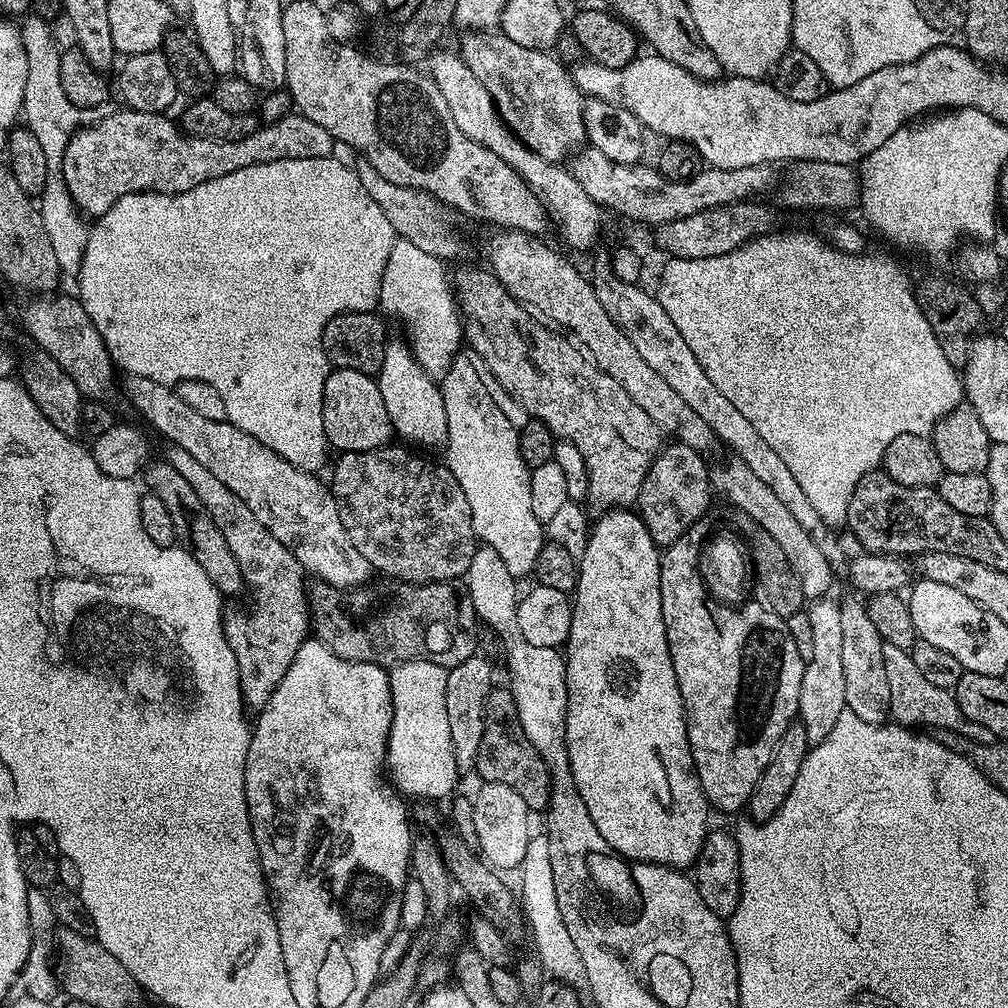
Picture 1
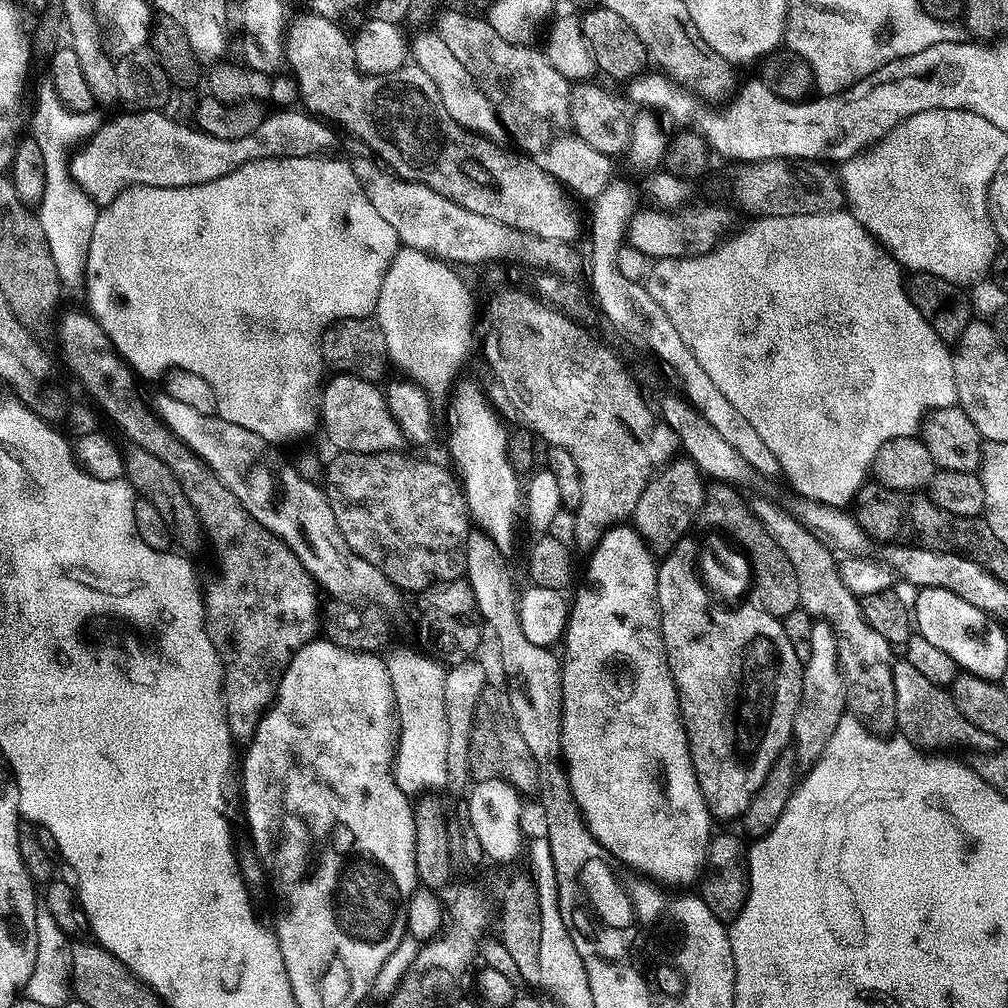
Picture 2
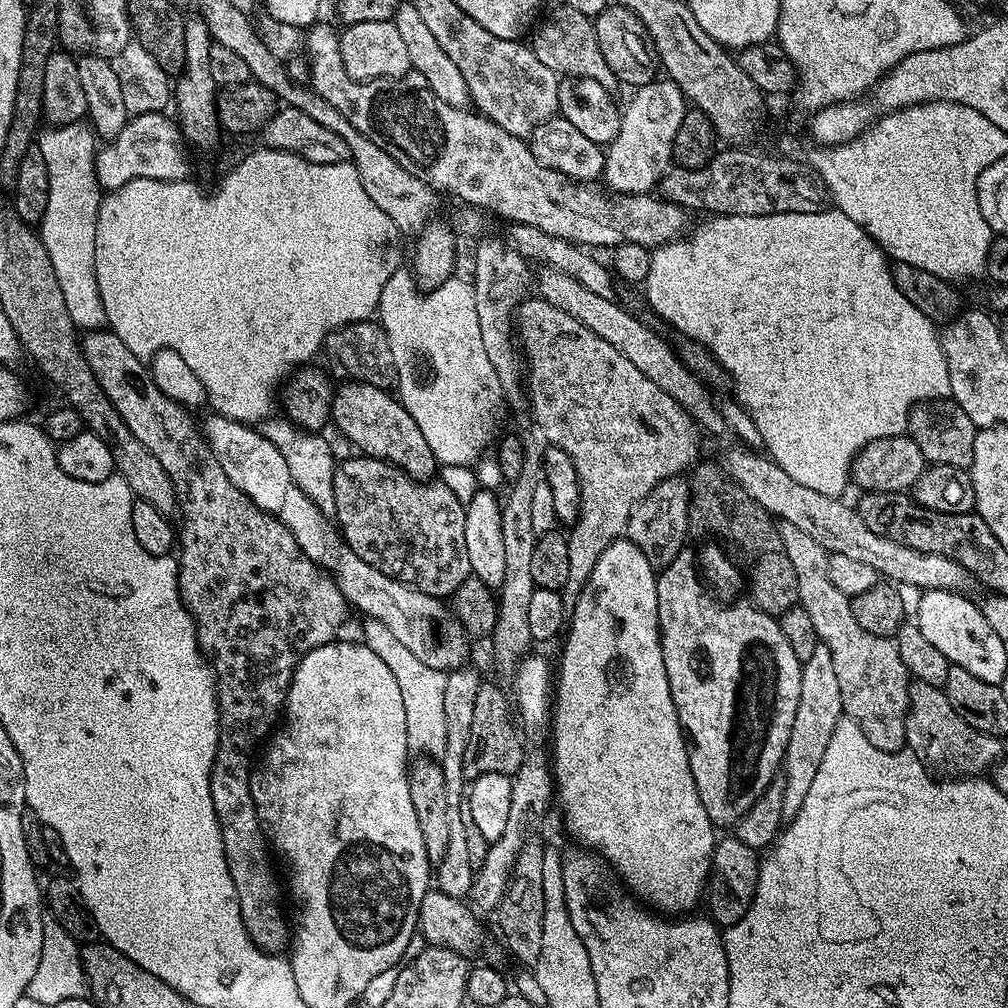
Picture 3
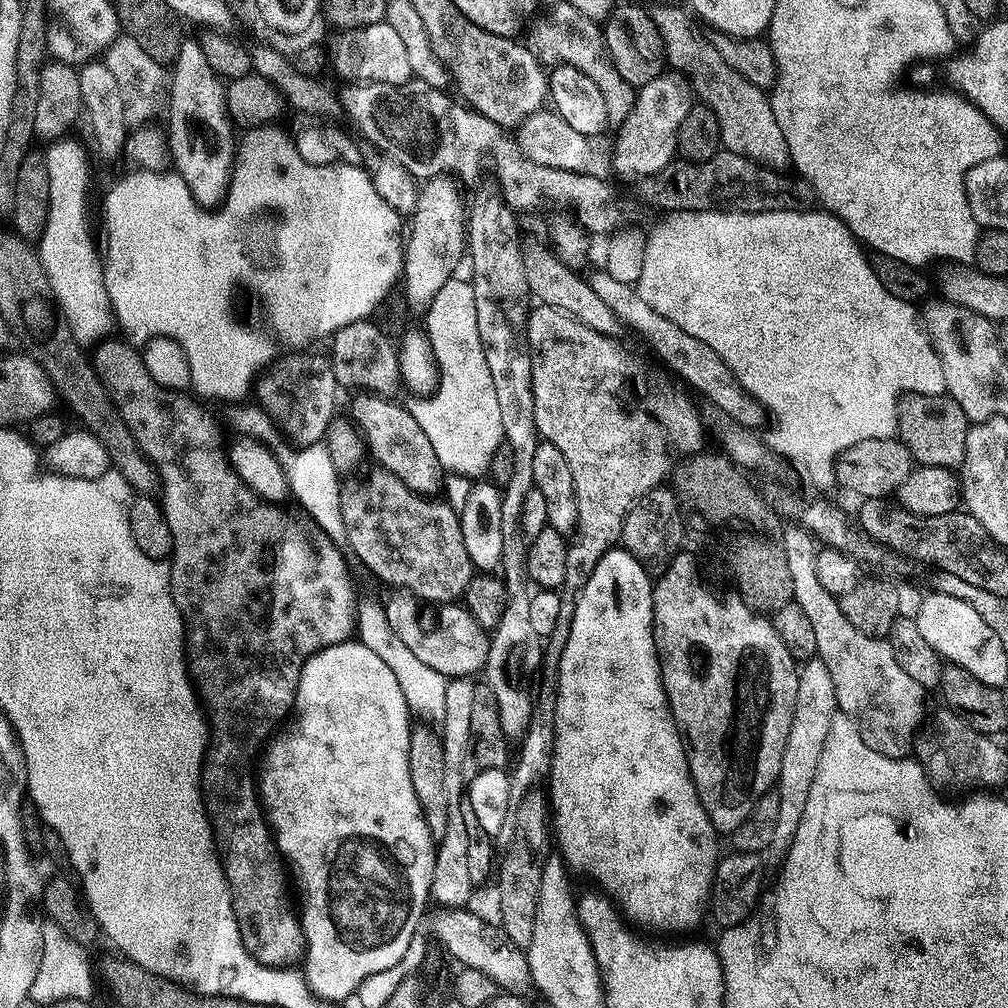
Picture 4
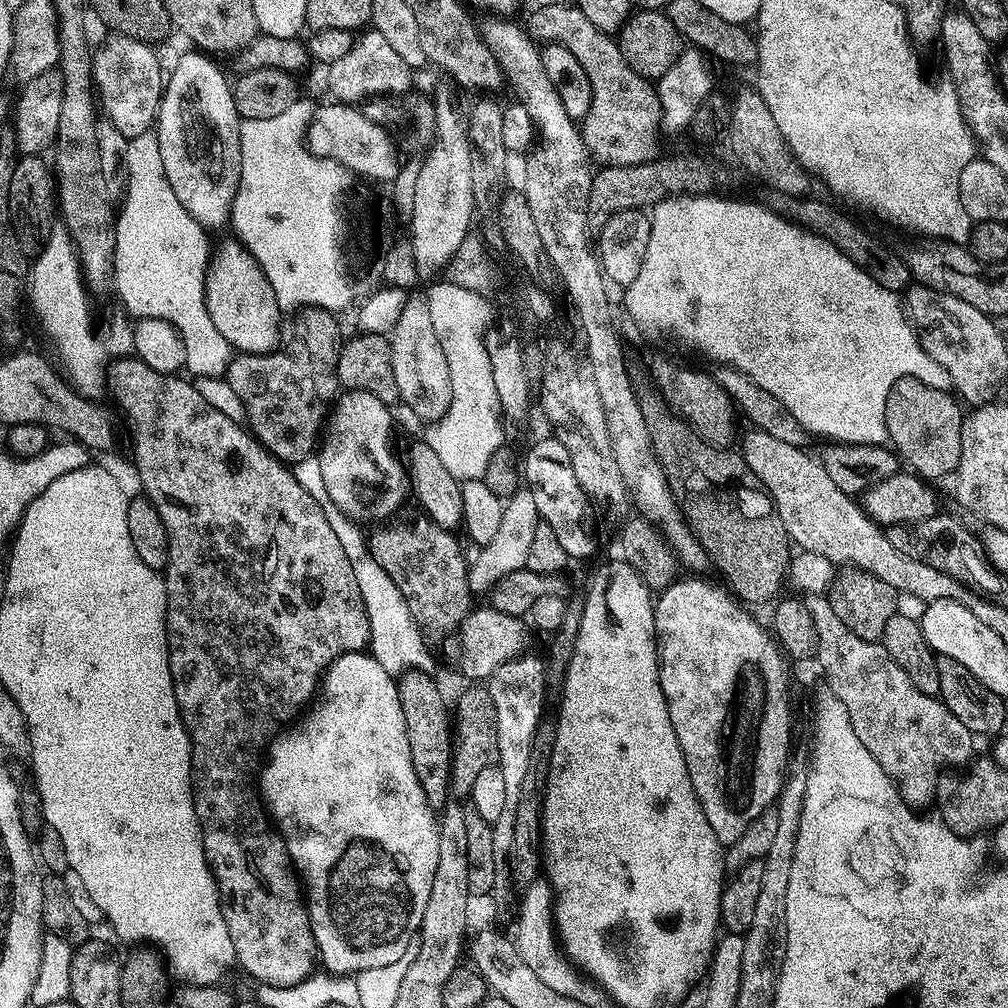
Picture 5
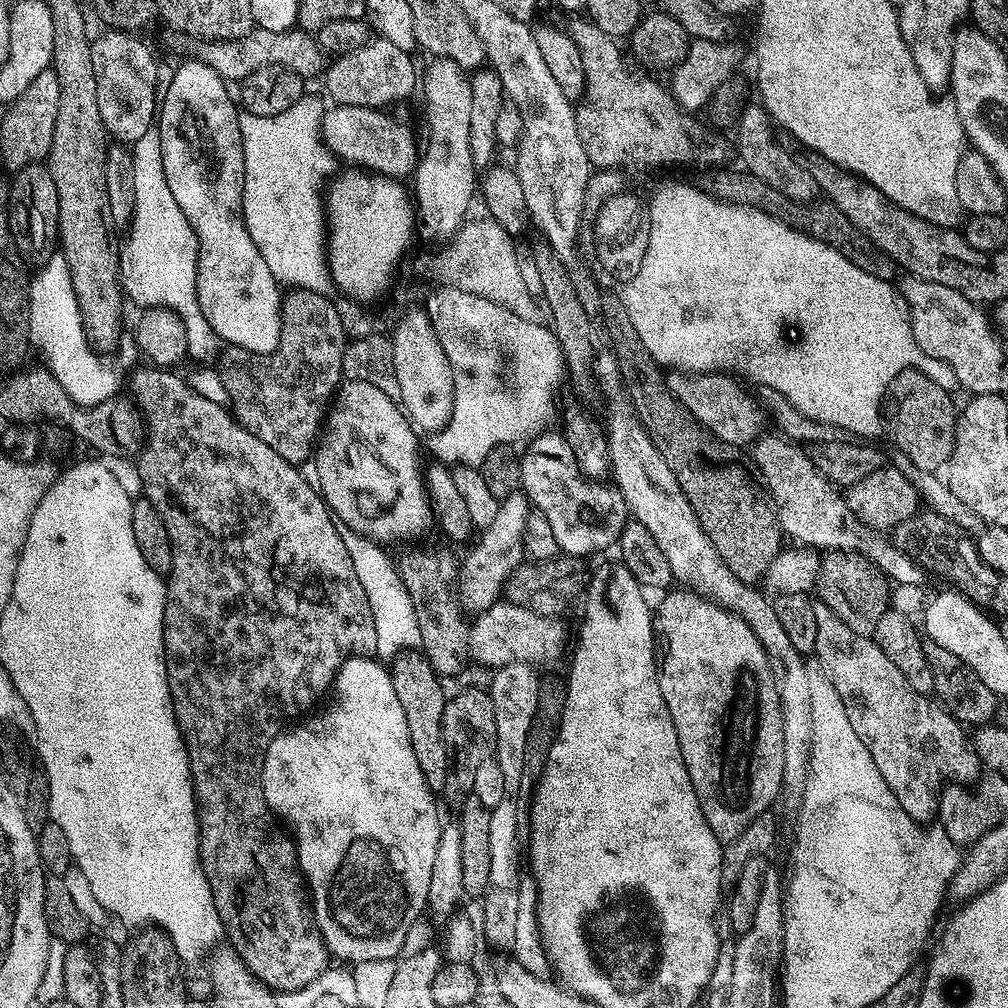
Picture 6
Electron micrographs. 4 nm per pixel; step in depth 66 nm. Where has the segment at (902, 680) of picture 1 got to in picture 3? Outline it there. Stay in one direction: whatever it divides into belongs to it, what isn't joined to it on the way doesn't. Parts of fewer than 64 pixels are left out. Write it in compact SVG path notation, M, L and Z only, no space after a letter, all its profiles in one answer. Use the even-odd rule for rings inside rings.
M919 682L913 683L910 688L910 711L904 721L904 738L905 741L912 743L913 740L914 743L920 744L920 748L918 747L920 761L929 770L935 769L936 740L940 740L941 750L948 755L948 768L952 771L949 773L952 774L987 773L1002 756L1002 752L1000 752L1001 741L990 734L982 734L982 730L974 730L974 726L970 726L970 722L966 722L966 718L962 718L958 714L958 710L954 710L954 706L950 706L950 698L946 698L943 688L935 688Z

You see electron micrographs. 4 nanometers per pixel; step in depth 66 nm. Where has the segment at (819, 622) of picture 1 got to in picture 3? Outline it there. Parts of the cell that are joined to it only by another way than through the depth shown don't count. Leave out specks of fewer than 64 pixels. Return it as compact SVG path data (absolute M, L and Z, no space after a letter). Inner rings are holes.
M819 644L814 654L802 661L800 673L802 694L798 694L798 710L794 714L794 726L790 726L790 738L782 765L782 818L785 822L792 821L798 810L802 810L802 802L806 802L806 793L814 783L814 774L818 774L818 766L822 766L830 734L834 734L834 726L838 726L844 711L842 690L838 690L838 677L834 675L834 662L824 644Z

